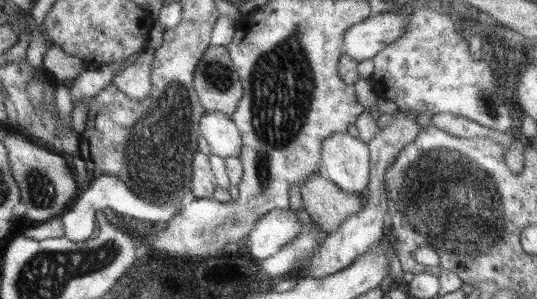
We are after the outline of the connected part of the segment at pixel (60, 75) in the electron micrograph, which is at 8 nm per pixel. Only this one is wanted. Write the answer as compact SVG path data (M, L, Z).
M51 45L43 57L43 69L46 69L57 81L75 80L85 69L82 59L68 55L61 47Z

